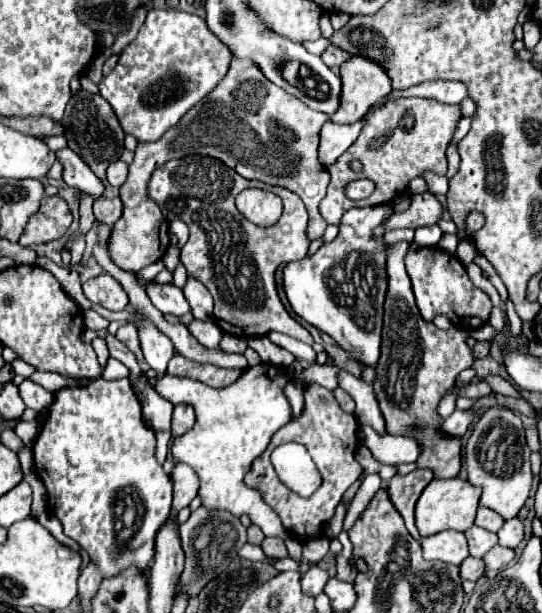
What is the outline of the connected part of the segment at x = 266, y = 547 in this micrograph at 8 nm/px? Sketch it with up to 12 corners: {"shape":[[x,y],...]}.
{"shape":[[265,537],[261,543],[265,555],[277,559],[289,557],[279,537]]}

